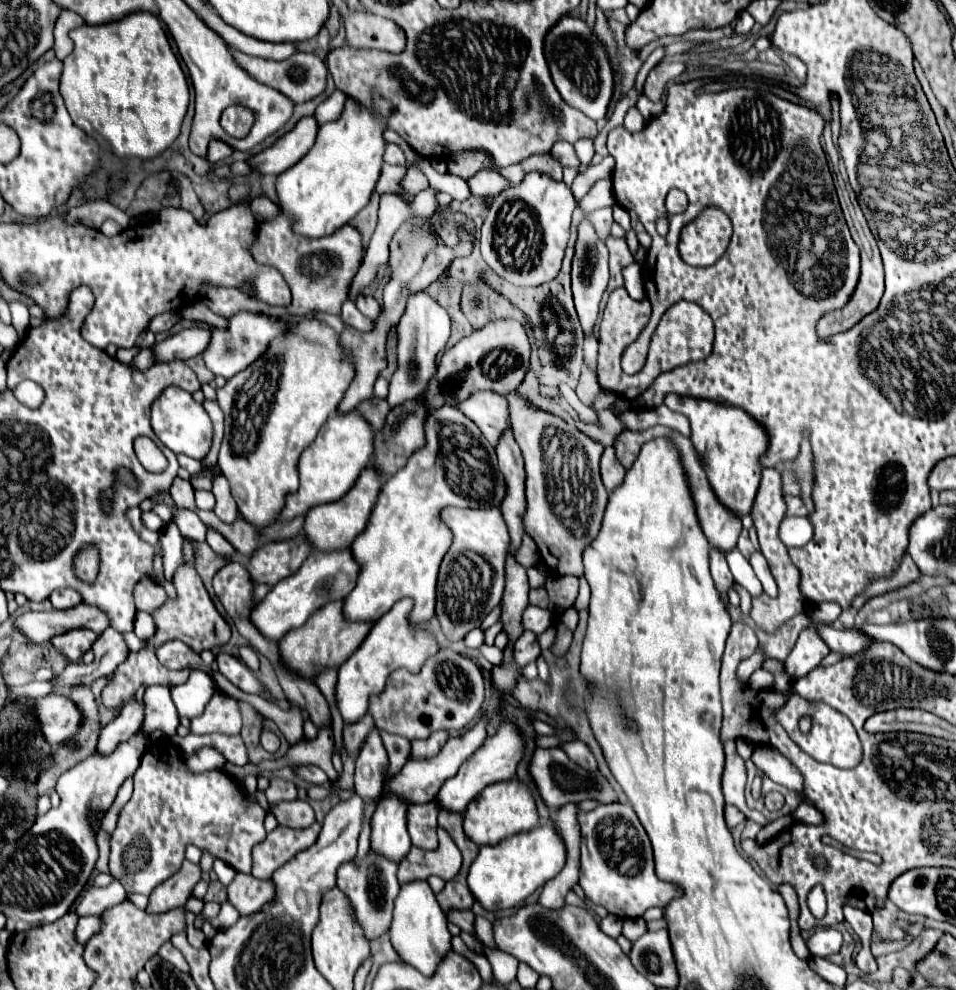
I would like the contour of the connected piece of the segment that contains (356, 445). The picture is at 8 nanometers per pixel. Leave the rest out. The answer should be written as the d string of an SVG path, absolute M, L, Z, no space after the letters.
M357 409L349 413L337 413L331 415L325 425L319 429L315 441L303 451L299 459L299 489L291 495L287 495L285 509L281 511L279 519L293 519L297 515L307 513L311 507L321 503L331 503L341 499L357 481L361 469L365 469L371 461L371 455L375 453L373 447L373 429L359 415Z

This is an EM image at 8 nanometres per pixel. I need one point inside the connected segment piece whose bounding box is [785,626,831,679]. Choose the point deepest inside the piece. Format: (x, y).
(810, 650)

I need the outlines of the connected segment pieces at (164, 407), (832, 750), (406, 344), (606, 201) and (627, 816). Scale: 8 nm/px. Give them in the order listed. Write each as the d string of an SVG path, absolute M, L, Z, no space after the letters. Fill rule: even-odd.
M167 387L159 399L153 403L151 407L151 427L155 431L155 435L159 437L159 441L171 449L173 453L183 453L187 457L193 457L197 461L205 459L209 449L211 449L211 441L213 441L213 425L209 415L205 413L203 405L193 401L191 393L179 389L179 387Z
M793 695L787 701L787 705L777 711L777 719L785 727L785 731L789 733L789 737L799 747L805 753L809 753L813 759L821 761L821 763L831 763L831 765L841 767L841 769L851 769L851 767L859 765L859 759L863 759L861 741L859 741L859 737L857 737L851 721L845 715L839 715L839 711L835 711L833 707L827 707L823 703L811 703L807 699L801 699L799 695ZM801 717L809 717L811 719L809 733L803 733L799 729L799 719Z
M417 291L407 299L407 307L397 325L397 369L393 373L389 385L389 403L391 407L403 403L403 399L419 399L423 395L423 387L427 387L427 379L435 375L435 357L447 345L451 337L451 321L447 311L427 293Z
M589 191L579 207L583 211L591 211L591 209L599 209L599 207L607 207L607 205L613 205L615 203L615 197L613 197L613 191Z
M609 803L597 805L593 811L577 815L581 827L581 869L579 869L579 885L585 891L585 897L591 899L595 905L607 909L609 915L621 919L635 919L641 917L649 907L665 907L671 899L683 895L683 889L675 883L665 883L655 875L653 865L653 849L649 837L639 823L633 807L629 803Z

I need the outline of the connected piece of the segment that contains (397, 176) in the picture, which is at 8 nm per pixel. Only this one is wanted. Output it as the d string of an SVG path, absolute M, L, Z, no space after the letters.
M383 165L383 171L381 171L381 177L377 181L377 187L375 191L379 195L385 195L385 193L393 193L397 197L401 197L405 203L411 203L413 201L413 195L407 195L401 187L401 181L403 181L403 175L405 175L405 167L393 167L393 165Z

